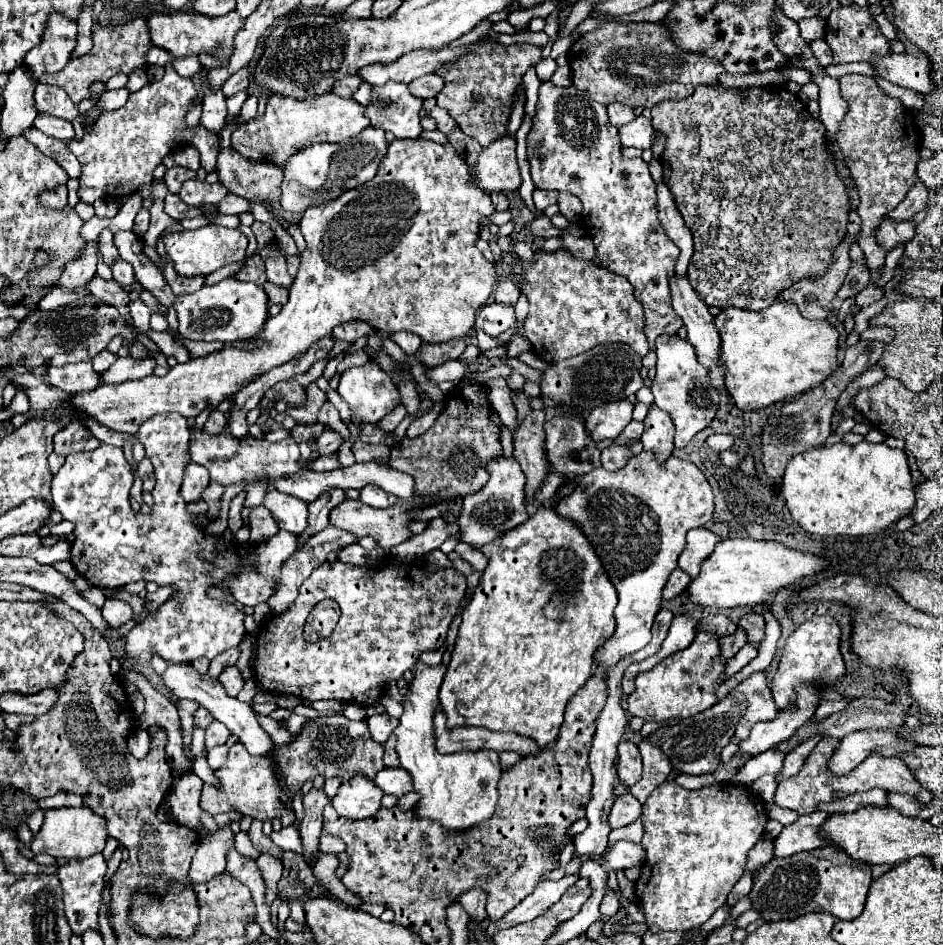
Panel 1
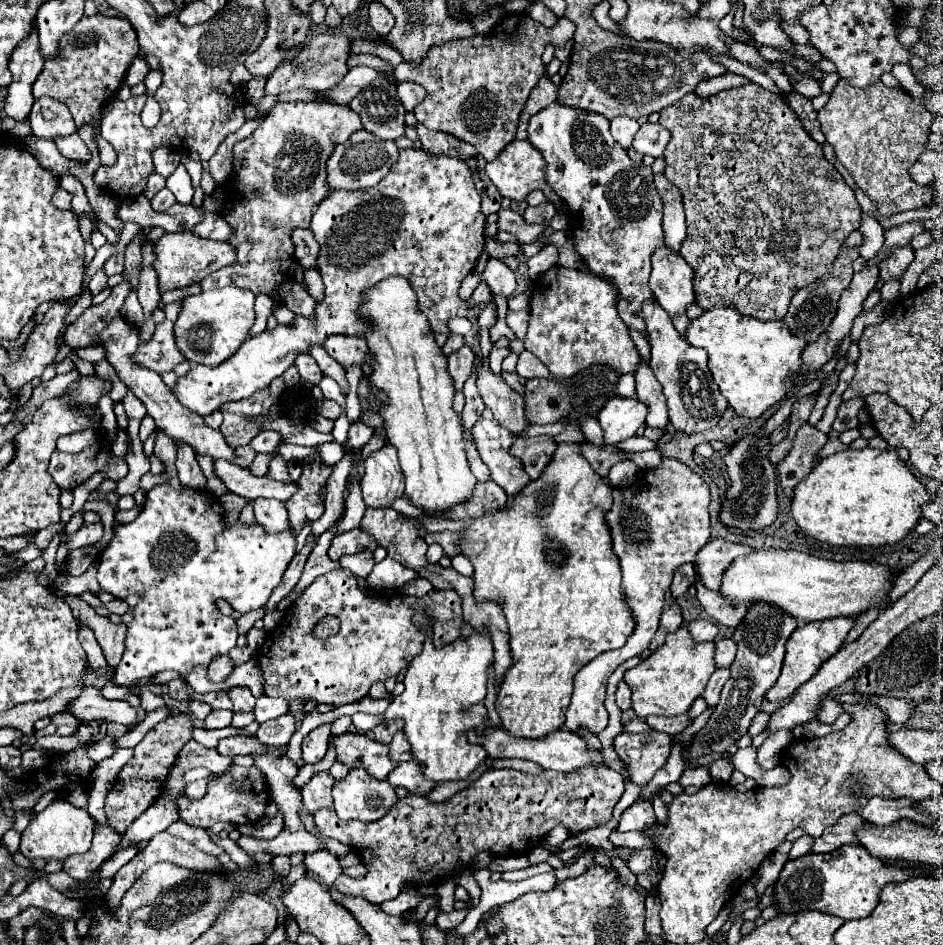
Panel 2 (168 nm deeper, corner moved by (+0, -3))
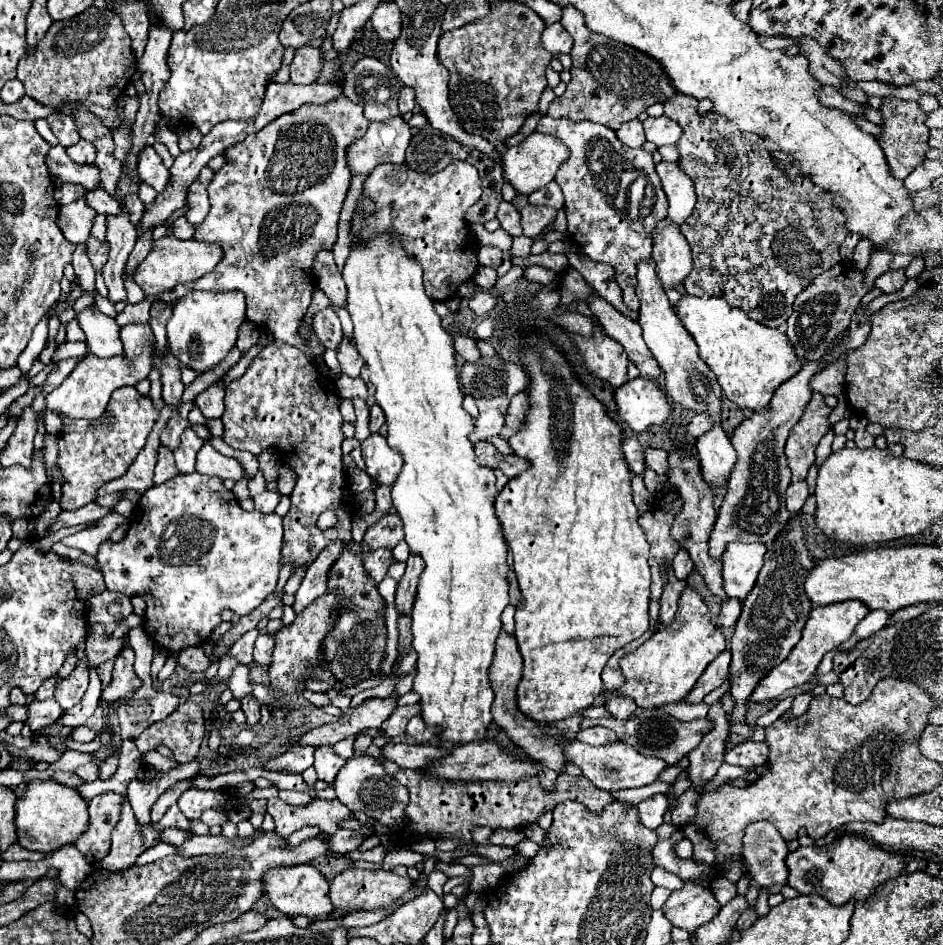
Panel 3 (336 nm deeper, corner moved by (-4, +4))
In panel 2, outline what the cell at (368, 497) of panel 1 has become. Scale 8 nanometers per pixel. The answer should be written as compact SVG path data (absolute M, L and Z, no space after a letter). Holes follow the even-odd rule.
M386 444L364 460L362 496L366 506L388 508L404 492L404 476L398 466L396 450Z

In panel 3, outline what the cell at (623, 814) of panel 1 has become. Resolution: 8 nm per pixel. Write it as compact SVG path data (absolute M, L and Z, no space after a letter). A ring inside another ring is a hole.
M658 793L658 795L654 795L650 799L644 799L642 803L638 803L636 809L638 809L640 823L644 827L648 827L648 829L656 829L664 821L664 813L668 809L668 797L662 795L662 793Z

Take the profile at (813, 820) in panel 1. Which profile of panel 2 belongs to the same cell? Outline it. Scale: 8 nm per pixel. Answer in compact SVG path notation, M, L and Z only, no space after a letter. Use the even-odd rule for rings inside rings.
M856 812L846 814L838 820L838 824L828 826L824 830L824 834L820 838L814 840L812 852L832 852L844 844L858 844L858 836L856 832L860 828L864 828L868 822L864 822L862 816L858 816Z

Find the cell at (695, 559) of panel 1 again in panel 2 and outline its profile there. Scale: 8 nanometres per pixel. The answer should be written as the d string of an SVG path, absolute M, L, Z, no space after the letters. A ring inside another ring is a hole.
M708 540L704 548L696 554L696 574L704 582L706 588L710 590L720 590L720 580L724 576L724 568L736 560L736 556L752 552L750 546L744 544L734 544L726 540Z

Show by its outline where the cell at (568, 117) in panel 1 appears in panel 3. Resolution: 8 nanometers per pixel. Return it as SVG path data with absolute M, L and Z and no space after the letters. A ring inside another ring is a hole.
M542 115L538 121L536 131L544 135L558 137L570 151L570 157L560 165L556 173L556 183L560 185L566 197L566 219L568 219L568 235L572 241L592 259L600 263L608 263L616 271L616 281L624 293L624 305L632 311L640 309L640 299L636 297L636 267L640 261L650 257L652 253L652 231L654 227L666 219L668 199L662 189L660 177L656 173L656 165L652 155L642 149L626 147L618 137L616 131L592 121L572 121L568 117L548 117Z

